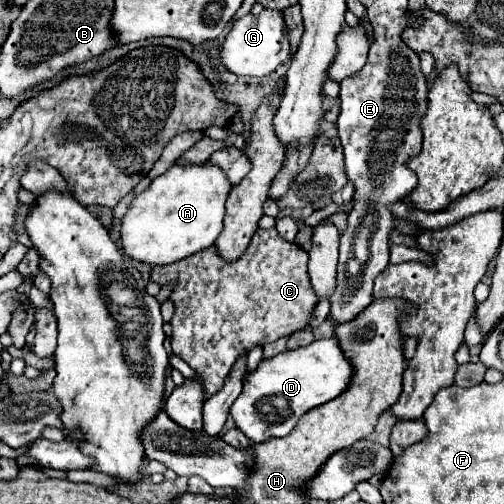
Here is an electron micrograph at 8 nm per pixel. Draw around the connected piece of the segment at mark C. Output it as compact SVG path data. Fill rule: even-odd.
M257 229L245 255L235 263L219 259L215 247L171 267L153 267L151 281L171 287L175 313L171 347L201 379L205 395L215 395L235 361L257 345L307 329L317 295L307 273L307 251L289 243L275 229Z

